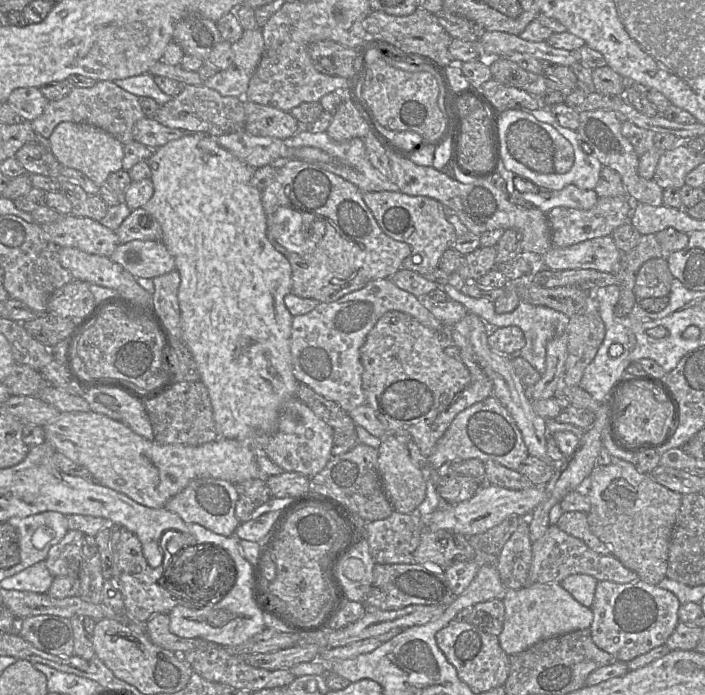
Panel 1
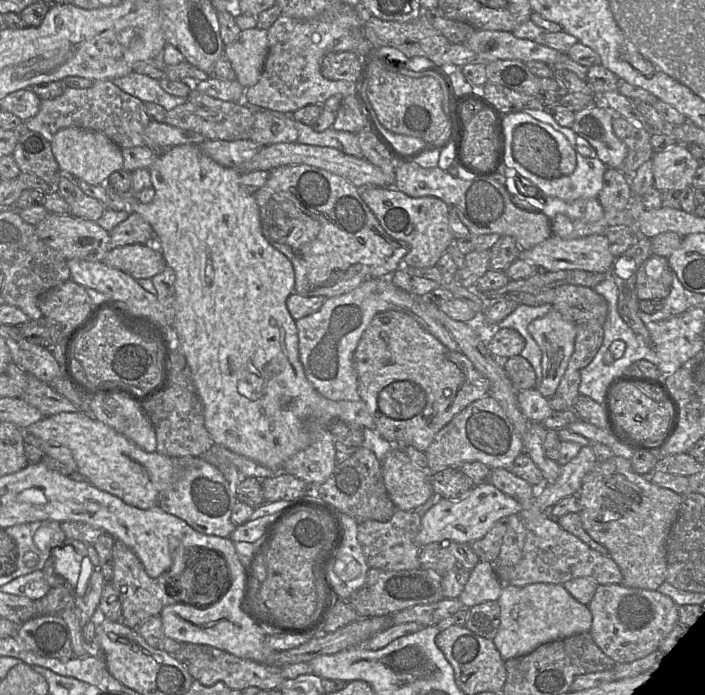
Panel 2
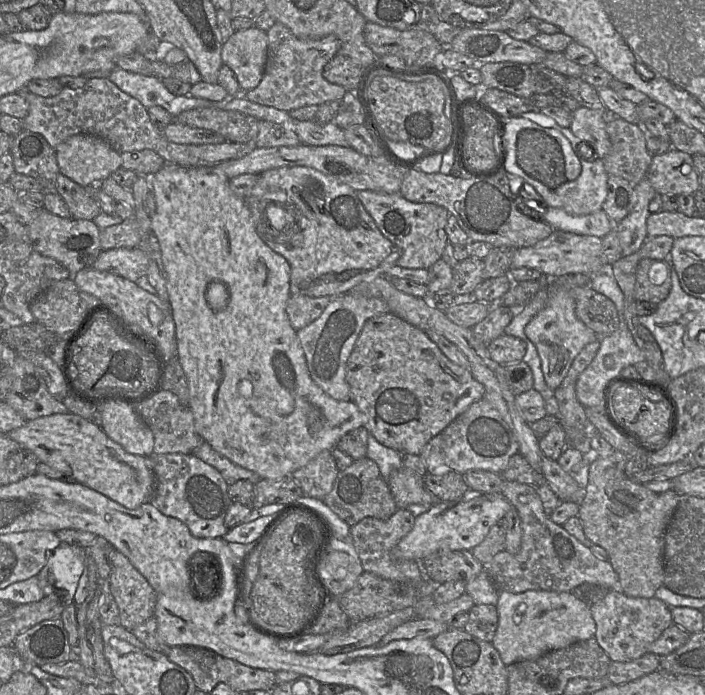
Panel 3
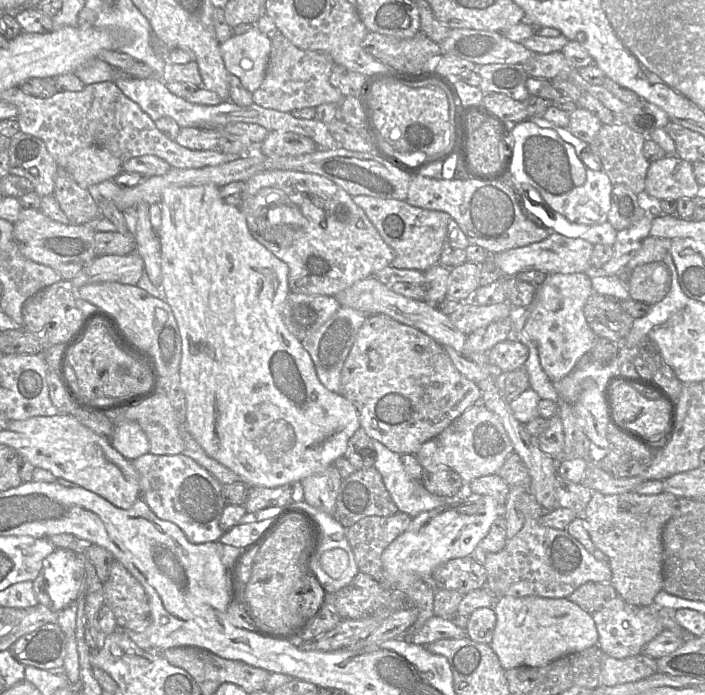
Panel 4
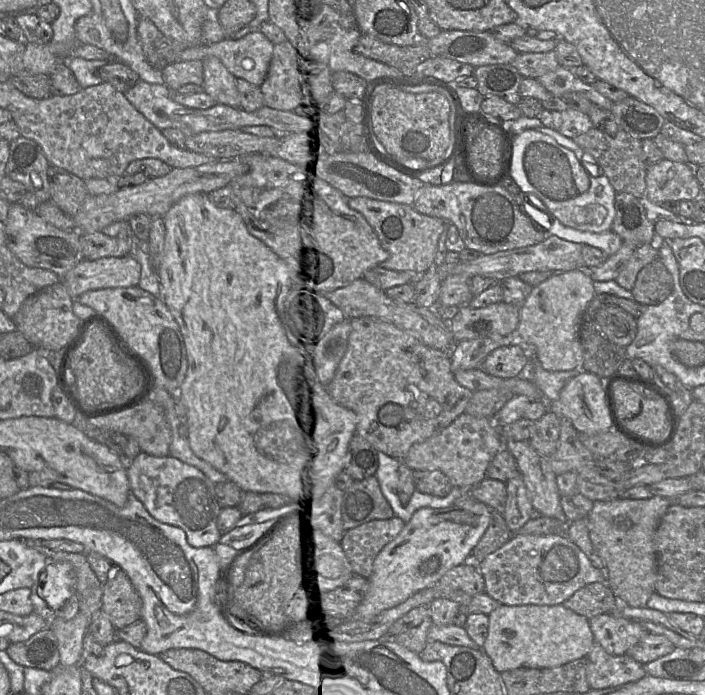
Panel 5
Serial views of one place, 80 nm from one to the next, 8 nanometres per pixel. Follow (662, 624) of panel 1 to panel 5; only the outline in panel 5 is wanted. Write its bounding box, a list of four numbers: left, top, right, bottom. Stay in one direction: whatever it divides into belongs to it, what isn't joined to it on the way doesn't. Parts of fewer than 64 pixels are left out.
[589,613,648,656]

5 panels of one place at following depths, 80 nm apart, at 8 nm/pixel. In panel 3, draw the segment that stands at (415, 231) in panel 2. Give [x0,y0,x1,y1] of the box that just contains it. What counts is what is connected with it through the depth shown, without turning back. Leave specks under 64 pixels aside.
[356,190,450,269]

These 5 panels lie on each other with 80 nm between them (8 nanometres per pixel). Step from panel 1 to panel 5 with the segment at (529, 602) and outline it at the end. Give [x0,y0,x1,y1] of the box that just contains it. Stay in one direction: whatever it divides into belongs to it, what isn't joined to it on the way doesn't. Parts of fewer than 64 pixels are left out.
[482,605,595,673]

